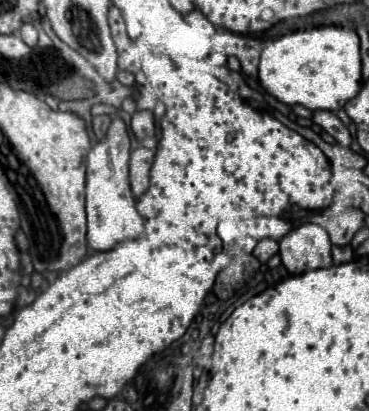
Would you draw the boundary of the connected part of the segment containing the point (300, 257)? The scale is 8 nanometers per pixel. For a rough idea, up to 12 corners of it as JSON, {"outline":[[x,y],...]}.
{"outline":[[302,223],[278,241],[290,275],[332,265],[328,233]]}

